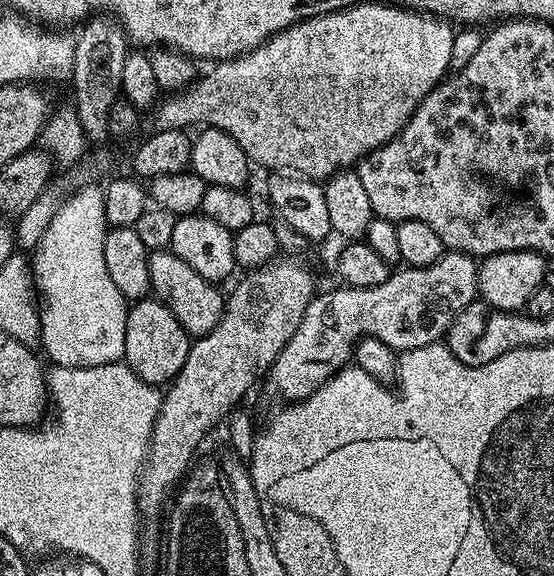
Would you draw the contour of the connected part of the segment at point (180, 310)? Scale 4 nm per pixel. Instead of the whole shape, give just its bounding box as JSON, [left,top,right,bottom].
[148,249,225,336]

